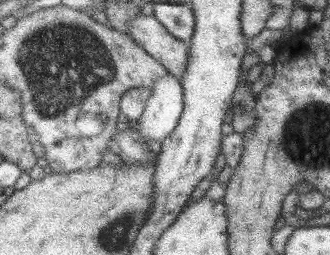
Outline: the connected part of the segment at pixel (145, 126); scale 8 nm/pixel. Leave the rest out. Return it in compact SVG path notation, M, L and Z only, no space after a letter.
M170 74L158 78L146 107L137 120L142 140L162 142L168 138L184 109L184 90L180 78Z

